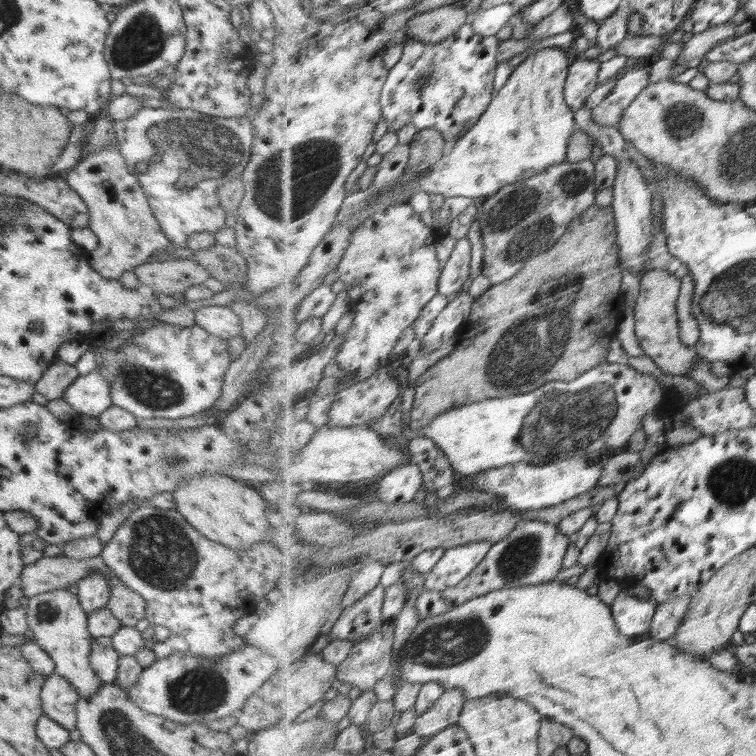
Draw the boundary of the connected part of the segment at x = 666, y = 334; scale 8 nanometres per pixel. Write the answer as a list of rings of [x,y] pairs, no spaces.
[[[651,269],[643,276],[640,296],[636,304],[636,332],[640,344],[647,355],[669,375],[690,376],[697,368],[701,354],[693,346],[688,346],[681,337],[681,322],[679,317],[679,300],[683,290],[683,280],[663,269]]]

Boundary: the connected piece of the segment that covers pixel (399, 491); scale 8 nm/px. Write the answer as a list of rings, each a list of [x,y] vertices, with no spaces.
[[[412,463],[385,475],[377,495],[382,502],[402,504],[414,501],[422,486],[425,486],[423,471],[418,464]]]

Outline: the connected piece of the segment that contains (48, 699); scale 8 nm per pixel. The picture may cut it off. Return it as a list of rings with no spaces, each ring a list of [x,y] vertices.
[[[56,671],[45,677],[41,687],[40,696],[45,715],[69,732],[70,741],[80,741],[77,729],[77,690]]]

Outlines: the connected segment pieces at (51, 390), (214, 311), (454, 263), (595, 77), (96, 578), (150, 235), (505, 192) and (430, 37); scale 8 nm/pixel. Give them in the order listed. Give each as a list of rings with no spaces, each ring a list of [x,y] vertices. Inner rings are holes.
[[[57,359],[44,371],[40,380],[35,383],[35,387],[45,398],[56,400],[56,398],[63,398],[65,390],[79,375],[74,365]]]
[[[202,306],[194,314],[195,324],[218,338],[227,341],[242,335],[240,317],[228,306]]]
[[[470,237],[459,240],[444,269],[440,280],[440,294],[451,296],[456,292],[463,292],[469,283],[472,270],[472,239]]]
[[[574,60],[567,80],[565,97],[569,105],[577,111],[586,106],[590,94],[598,88],[602,63],[596,60]]]
[[[101,572],[88,573],[78,582],[78,604],[88,614],[100,610],[108,604],[110,597],[109,578]]]
[[[116,144],[84,155],[64,179],[86,203],[88,227],[97,236],[98,246],[90,251],[90,266],[107,279],[119,280],[124,272],[136,269],[150,257],[164,255],[173,242],[163,233],[141,188],[138,177],[130,173]]]
[[[597,162],[556,163],[534,178],[515,182],[484,200],[479,220],[483,224],[485,265],[483,275],[493,286],[515,278],[531,257],[547,253],[568,232],[577,218],[596,204]]]
[[[454,3],[411,18],[407,22],[407,36],[408,39],[416,38],[426,44],[438,45],[454,37],[468,21],[468,10]]]

